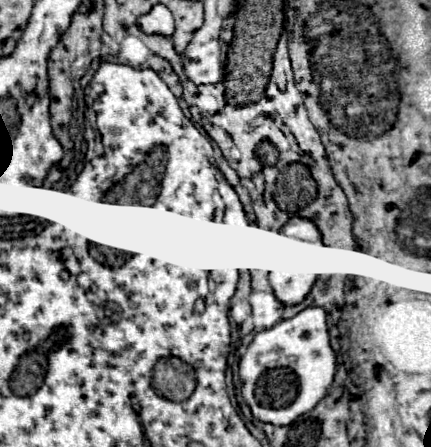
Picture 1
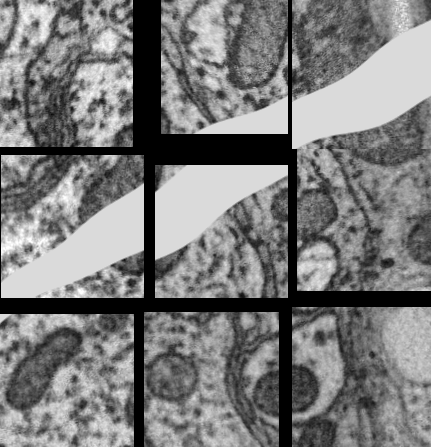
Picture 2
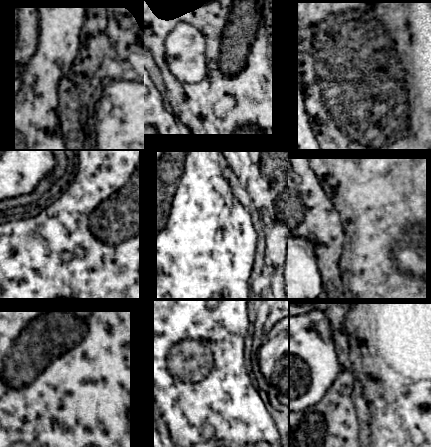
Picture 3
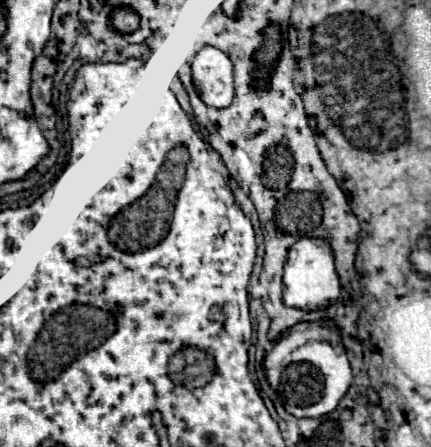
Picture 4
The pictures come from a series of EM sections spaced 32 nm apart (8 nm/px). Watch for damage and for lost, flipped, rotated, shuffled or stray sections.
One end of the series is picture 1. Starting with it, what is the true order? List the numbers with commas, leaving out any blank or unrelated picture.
1, 2, 3, 4

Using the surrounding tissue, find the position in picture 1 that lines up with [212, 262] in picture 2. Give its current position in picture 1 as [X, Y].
[192, 202]

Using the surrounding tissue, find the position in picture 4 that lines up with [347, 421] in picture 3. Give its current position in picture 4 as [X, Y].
[362, 430]

